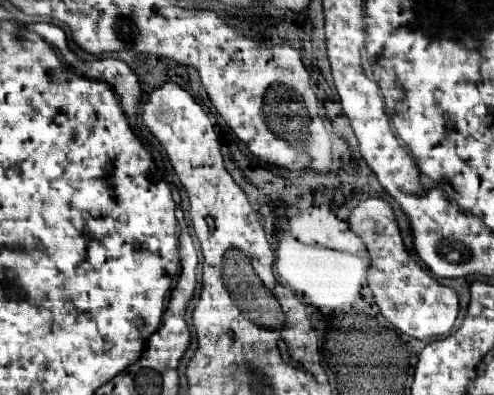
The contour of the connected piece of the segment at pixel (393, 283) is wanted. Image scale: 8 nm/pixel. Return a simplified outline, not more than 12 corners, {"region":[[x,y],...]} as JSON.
{"region":[[359,201],[347,223],[371,263],[383,317],[415,339],[447,337],[459,297],[403,245],[393,207]]}

